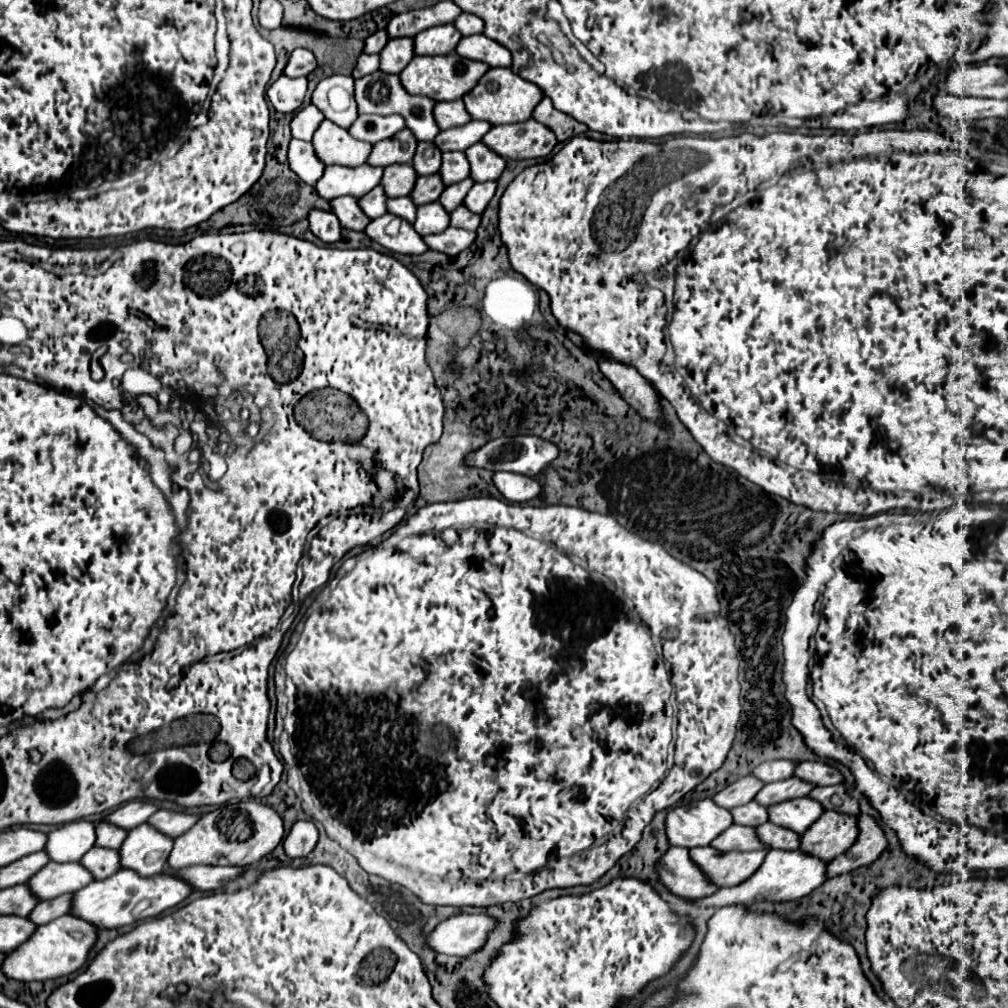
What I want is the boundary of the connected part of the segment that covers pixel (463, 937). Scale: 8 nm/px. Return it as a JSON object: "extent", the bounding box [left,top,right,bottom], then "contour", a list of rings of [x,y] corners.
{"extent":[425,914,495,956],"contour":[[[455,914],[449,916],[447,920],[443,920],[441,924],[437,924],[437,928],[433,932],[429,932],[429,936],[425,936],[429,948],[433,948],[439,954],[447,954],[447,956],[469,956],[471,952],[475,952],[477,948],[481,948],[487,940],[487,932],[495,926],[495,920],[489,918],[487,914]]]}

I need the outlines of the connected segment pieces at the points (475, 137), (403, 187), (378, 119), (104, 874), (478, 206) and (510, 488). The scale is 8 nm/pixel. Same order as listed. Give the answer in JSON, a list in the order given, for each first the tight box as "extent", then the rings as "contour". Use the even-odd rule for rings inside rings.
[{"extent":[435,120,491,152],"contour":[[[469,120],[463,126],[439,132],[437,138],[435,138],[435,144],[437,144],[437,148],[441,152],[465,150],[465,148],[473,146],[475,142],[479,142],[489,130],[491,130],[489,122],[485,122],[485,120]]]},{"extent":[383,164,417,198],"contour":[[[391,164],[383,174],[383,188],[389,198],[409,196],[413,192],[413,184],[417,180],[417,172],[413,172],[411,164]]]},{"extent":[349,114,405,144],"contour":[[[359,114],[359,118],[349,128],[349,134],[357,140],[377,144],[379,140],[391,138],[393,134],[397,134],[403,128],[405,128],[405,120],[401,120],[401,116]]]},{"extent":[81,846,121,880],"contour":[[[93,846],[83,858],[81,864],[93,872],[95,880],[105,880],[109,876],[113,876],[119,870],[119,862],[121,856],[117,850],[113,848],[97,848]]]},{"extent":[463,180,497,214],"contour":[[[489,180],[489,182],[485,182],[485,184],[475,184],[475,186],[469,190],[469,194],[467,194],[467,198],[465,198],[463,204],[465,204],[471,212],[479,212],[479,214],[481,214],[481,212],[487,208],[489,200],[493,198],[495,190],[497,190],[497,182],[493,182],[493,180]]]},{"extent":[493,472,543,502],"contour":[[[495,472],[493,482],[511,502],[529,502],[543,492],[543,486],[533,476],[521,476],[517,472]]]}]

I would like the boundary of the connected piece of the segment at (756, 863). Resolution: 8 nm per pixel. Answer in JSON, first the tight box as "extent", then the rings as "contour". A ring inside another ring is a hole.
{"extent":[689,846,767,886],"contour":[[[713,846],[693,848],[689,850],[693,862],[713,878],[713,882],[721,886],[737,886],[763,864],[767,850],[757,852],[717,852]]]}

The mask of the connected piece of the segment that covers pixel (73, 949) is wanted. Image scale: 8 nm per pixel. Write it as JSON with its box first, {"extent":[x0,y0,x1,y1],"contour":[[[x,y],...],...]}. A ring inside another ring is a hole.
{"extent":[1,914,99,982],"contour":[[[65,914],[57,920],[51,920],[49,924],[39,926],[37,932],[33,932],[33,936],[25,944],[21,944],[21,948],[7,954],[1,970],[5,972],[5,976],[9,976],[13,980],[23,980],[23,982],[67,976],[71,972],[79,970],[87,962],[89,952],[97,942],[97,932],[99,932],[99,928],[95,924],[89,924],[87,920]]]}

